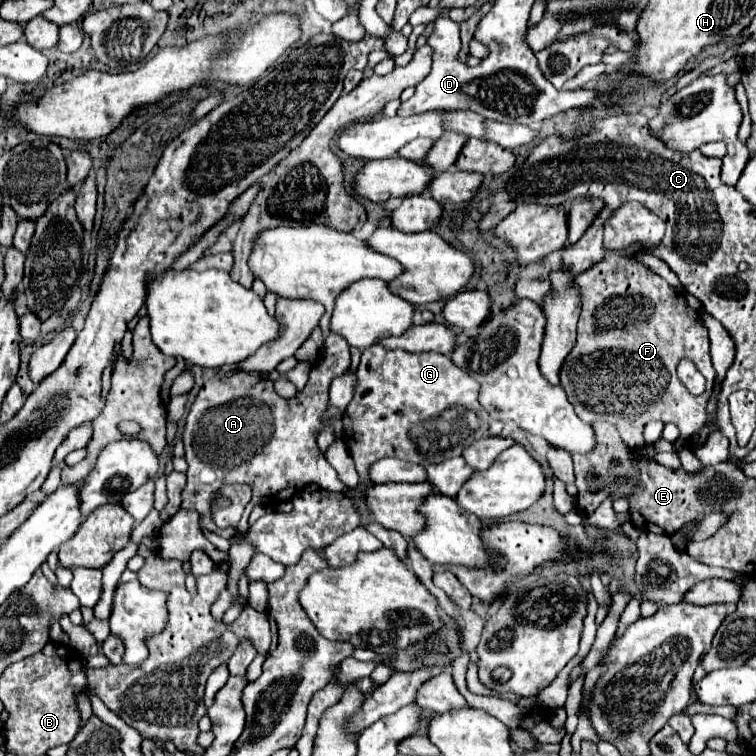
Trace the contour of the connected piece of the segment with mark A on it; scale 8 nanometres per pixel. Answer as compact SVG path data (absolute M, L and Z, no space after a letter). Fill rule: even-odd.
M328 334L322 358L312 366L306 388L294 398L286 400L278 396L270 380L244 372L206 380L184 426L182 440L188 462L188 484L182 492L182 508L196 510L200 514L202 528L231 540L237 532L246 534L252 506L274 506L286 502L308 484L316 483L323 490L339 491L353 500L361 515L361 526L366 527L370 523L369 512L362 498L360 504L360 496L367 484L361 481L354 490L347 491L325 456L316 450L316 436L324 428L328 412L330 382L336 374L344 374L348 366L348 342L344 342L340 334ZM228 482L248 482L252 486L252 500L236 529L219 529L212 520L212 508L229 505L228 498L217 495L218 490Z

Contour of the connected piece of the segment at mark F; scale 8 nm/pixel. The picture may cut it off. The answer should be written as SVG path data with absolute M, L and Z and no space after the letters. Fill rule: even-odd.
M626 202L606 224L604 224L604 260L594 264L584 274L576 276L576 284L582 292L582 314L578 320L578 338L574 350L566 356L560 368L560 386L568 394L570 404L580 420L594 424L598 420L612 422L622 440L630 448L642 448L642 430L650 420L672 422L680 428L680 436L692 438L706 424L706 402L714 388L714 368L710 362L710 340L708 330L700 320L700 314L686 304L686 298L672 288L658 274L648 270L636 258L649 254L650 248L660 244L664 238L666 224L662 218L652 214L646 206L638 202ZM641 244L641 250L628 251L628 246ZM682 358L696 364L700 374L706 378L706 392L702 396L692 396L686 386L676 376L676 366Z

